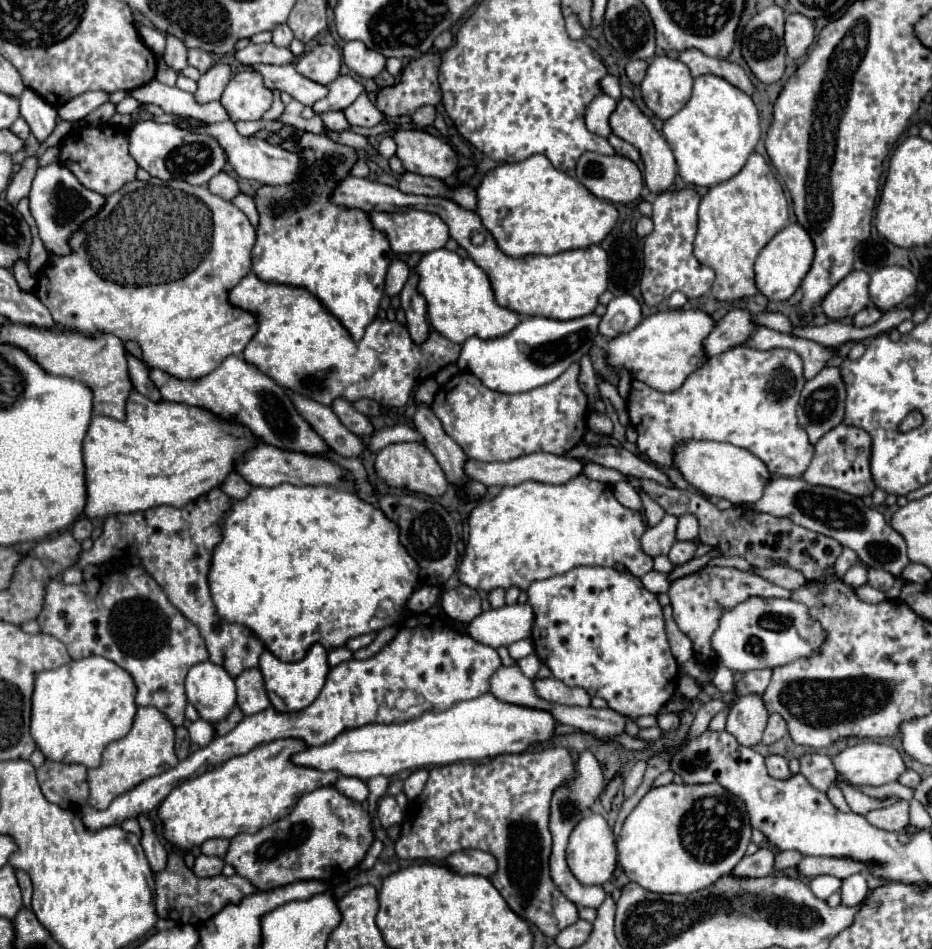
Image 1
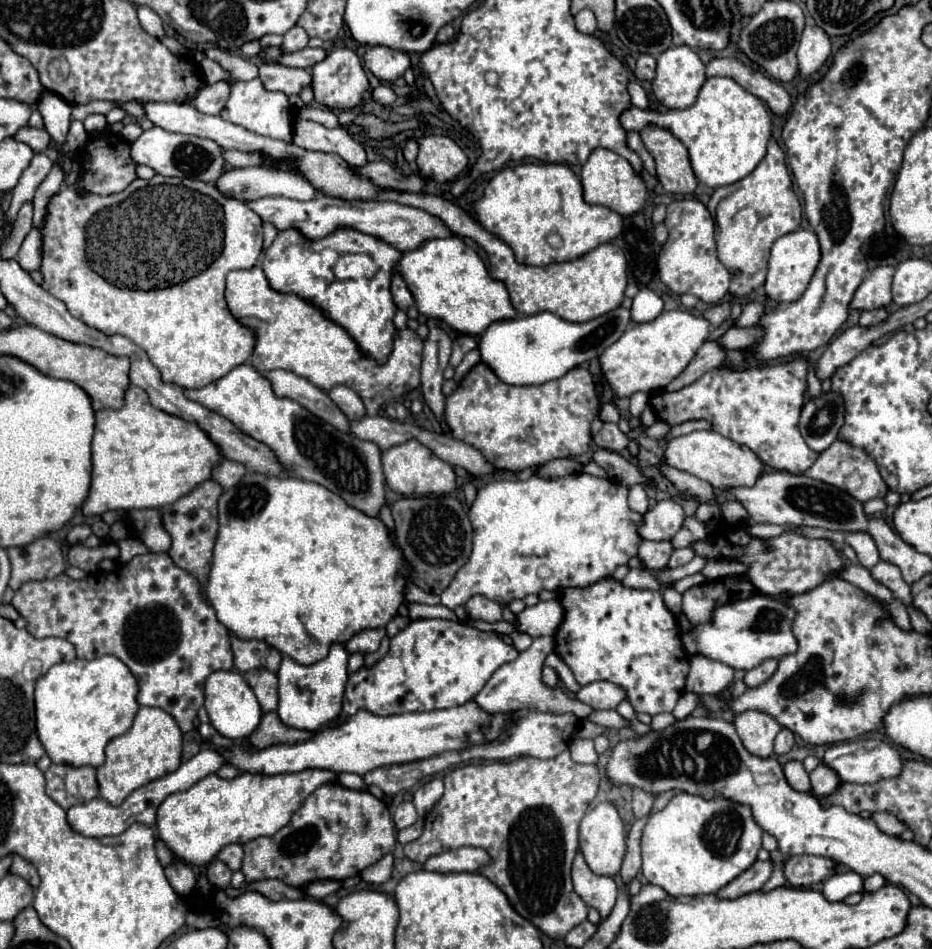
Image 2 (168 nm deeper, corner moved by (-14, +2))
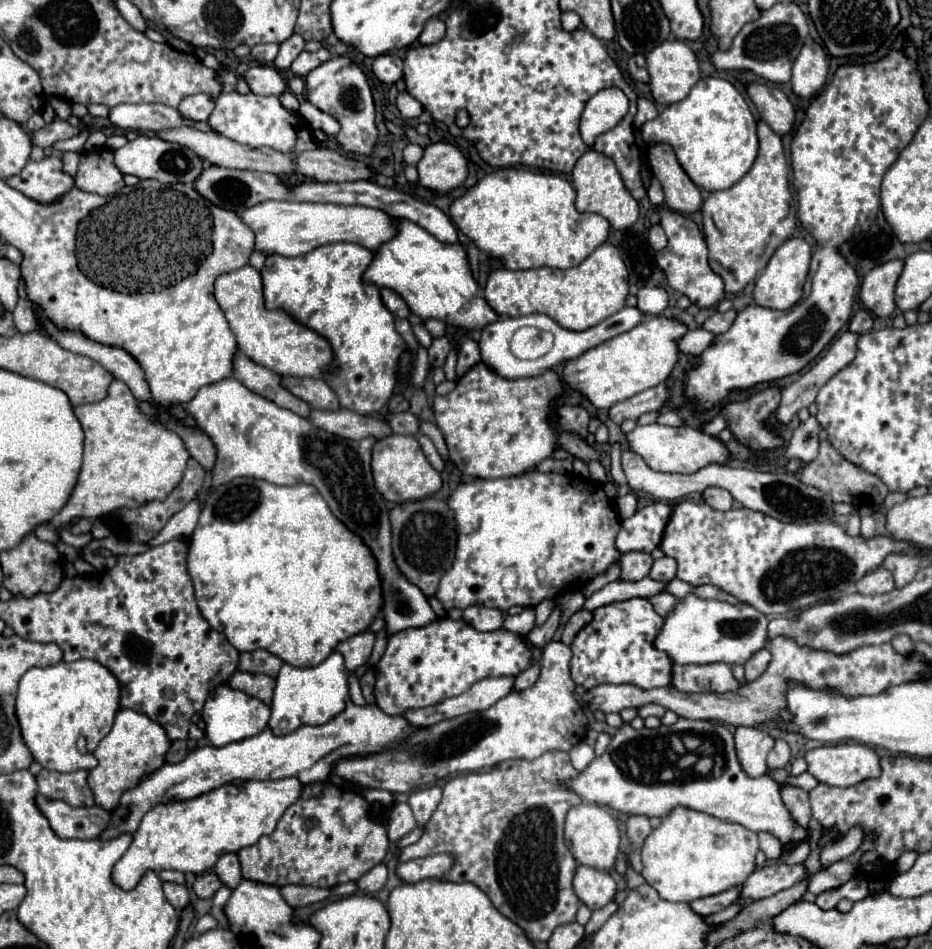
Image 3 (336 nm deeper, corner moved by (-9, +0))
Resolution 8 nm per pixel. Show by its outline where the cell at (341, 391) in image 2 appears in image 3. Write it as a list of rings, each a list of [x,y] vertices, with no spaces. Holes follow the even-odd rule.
[[[285,377],[283,385],[297,395],[299,399],[307,401],[313,409],[325,409],[325,411],[339,411],[339,399],[335,391],[323,381],[323,379],[297,379],[297,377]]]

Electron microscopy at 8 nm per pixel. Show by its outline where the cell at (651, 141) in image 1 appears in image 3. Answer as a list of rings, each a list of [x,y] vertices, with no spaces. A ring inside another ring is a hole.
[[[655,143],[647,151],[653,175],[665,191],[665,203],[679,213],[693,213],[701,207],[701,191],[679,165],[675,151],[667,143]]]

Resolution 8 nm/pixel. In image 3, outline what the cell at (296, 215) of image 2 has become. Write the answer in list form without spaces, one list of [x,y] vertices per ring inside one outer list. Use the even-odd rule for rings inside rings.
[[[265,201],[257,207],[243,211],[241,219],[253,229],[257,241],[255,249],[267,255],[277,253],[283,257],[297,257],[313,251],[315,247],[351,241],[377,251],[385,239],[393,239],[393,217],[381,209],[363,205],[335,205],[335,203],[297,203],[297,201]]]

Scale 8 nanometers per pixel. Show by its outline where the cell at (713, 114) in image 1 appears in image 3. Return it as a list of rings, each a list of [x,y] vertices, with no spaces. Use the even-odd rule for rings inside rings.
[[[705,77],[691,93],[641,125],[645,145],[669,143],[691,181],[705,191],[735,185],[753,165],[759,149],[757,121],[743,95],[725,79]]]

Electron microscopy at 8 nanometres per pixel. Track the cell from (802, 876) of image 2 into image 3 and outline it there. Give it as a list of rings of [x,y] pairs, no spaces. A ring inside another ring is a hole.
[[[777,861],[771,865],[765,865],[761,869],[755,869],[749,879],[743,883],[741,899],[765,899],[779,891],[785,891],[793,887],[799,881],[805,881],[807,869],[803,863],[787,865],[785,861]]]

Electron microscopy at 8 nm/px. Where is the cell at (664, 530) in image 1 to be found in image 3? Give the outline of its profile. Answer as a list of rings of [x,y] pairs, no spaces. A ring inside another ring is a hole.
[[[629,551],[621,557],[621,577],[625,581],[639,581],[649,575],[649,567],[653,565],[653,557],[643,551]]]

